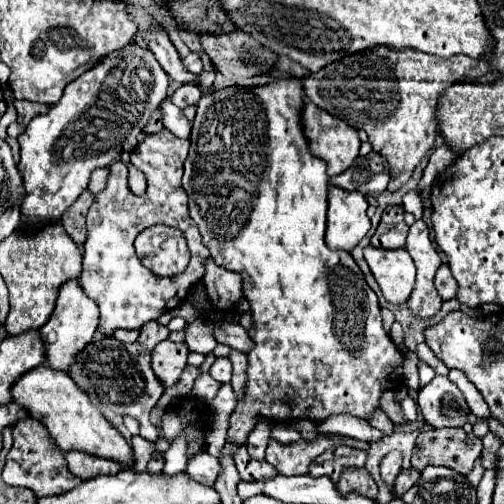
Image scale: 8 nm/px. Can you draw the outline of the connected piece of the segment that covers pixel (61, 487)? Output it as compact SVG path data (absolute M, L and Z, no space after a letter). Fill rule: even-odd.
M32 417L32 419L18 421L12 431L12 437L14 437L14 445L12 445L10 453L6 455L6 465L2 469L4 483L14 485L14 487L26 487L36 497L60 495L82 483L68 471L64 453L58 449L56 441L50 437L48 429L38 419Z

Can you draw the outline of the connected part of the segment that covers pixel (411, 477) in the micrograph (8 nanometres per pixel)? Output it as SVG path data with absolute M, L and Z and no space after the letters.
M414 469L402 471L394 481L394 497L402 497L404 491L408 491L416 483L416 479L420 479L418 471L414 471Z

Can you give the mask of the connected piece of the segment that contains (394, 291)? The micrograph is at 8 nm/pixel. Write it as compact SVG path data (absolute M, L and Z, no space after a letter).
M370 245L364 249L364 259L376 283L380 285L384 299L394 305L406 303L408 295L412 293L416 277L416 267L408 251L406 249L386 251Z

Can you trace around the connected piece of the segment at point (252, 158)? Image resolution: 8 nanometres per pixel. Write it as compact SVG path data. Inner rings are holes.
M280 79L272 85L256 87L256 89L240 89L240 87L228 87L222 91L210 91L208 95L202 95L198 107L196 107L196 119L192 123L192 133L190 133L190 153L184 163L184 177L182 177L182 187L190 197L190 217L196 221L202 243L210 249L210 257L214 263L220 267L226 267L230 271L238 271L242 277L242 291L244 297L250 303L250 313L252 313L252 327L248 329L248 335L254 339L254 349L248 351L248 387L244 393L244 401L238 403L230 415L230 427L226 441L236 443L236 445L246 445L248 435L254 429L254 425L260 419L270 419L270 421L296 421L296 419L308 419L314 423L320 423L328 419L330 415L340 415L348 413L360 419L370 421L372 413L380 409L380 395L384 391L398 391L404 385L402 377L402 353L396 349L392 343L390 335L382 327L382 317L380 317L380 307L378 307L378 297L376 293L366 285L362 271L354 263L352 255L346 251L332 251L324 243L324 231L326 231L326 197L328 197L328 175L326 175L326 163L318 157L314 157L308 149L308 141L302 133L302 125L298 123L300 119L300 105L304 103L304 89L302 89L302 79Z

